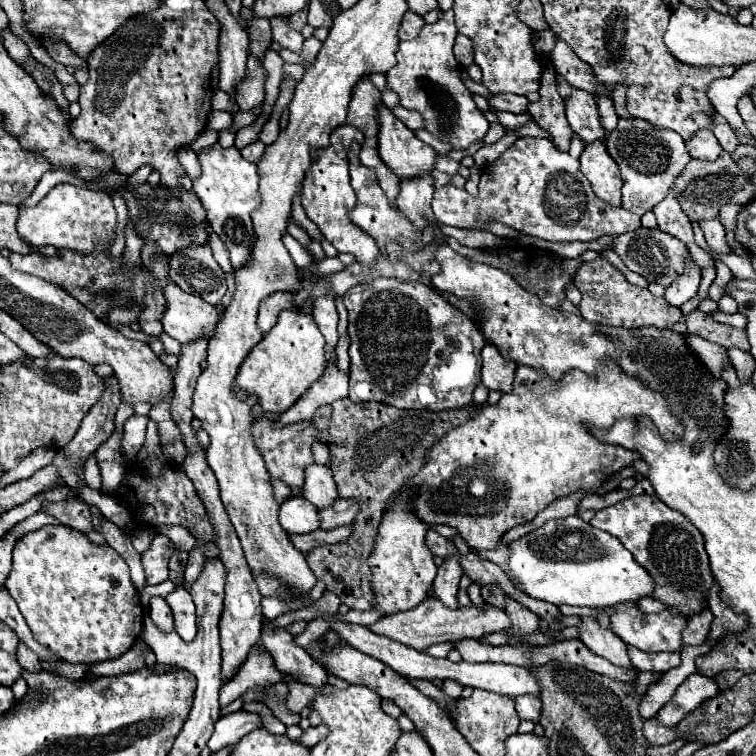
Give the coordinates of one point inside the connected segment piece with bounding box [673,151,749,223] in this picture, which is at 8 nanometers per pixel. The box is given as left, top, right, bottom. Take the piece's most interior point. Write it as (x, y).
(704, 187)

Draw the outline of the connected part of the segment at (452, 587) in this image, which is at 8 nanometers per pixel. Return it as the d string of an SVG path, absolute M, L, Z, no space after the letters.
M449 555L449 559L445 559L439 565L437 577L433 581L433 589L435 589L437 599L443 601L451 609L459 607L459 603L457 603L457 589L459 589L461 575L463 575L463 571L461 571L457 555Z

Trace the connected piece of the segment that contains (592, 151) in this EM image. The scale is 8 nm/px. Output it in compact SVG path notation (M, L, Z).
M597 141L587 145L579 161L581 161L581 173L589 179L595 195L613 207L619 205L621 203L619 167L609 157L605 143Z

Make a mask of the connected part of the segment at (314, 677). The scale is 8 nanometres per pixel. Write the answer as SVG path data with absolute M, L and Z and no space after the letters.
M265 625L261 643L267 647L267 651L273 655L277 669L283 675L293 677L295 681L309 683L315 687L327 685L327 671L315 663L305 649L297 647L293 643L293 635L285 629L273 629Z

